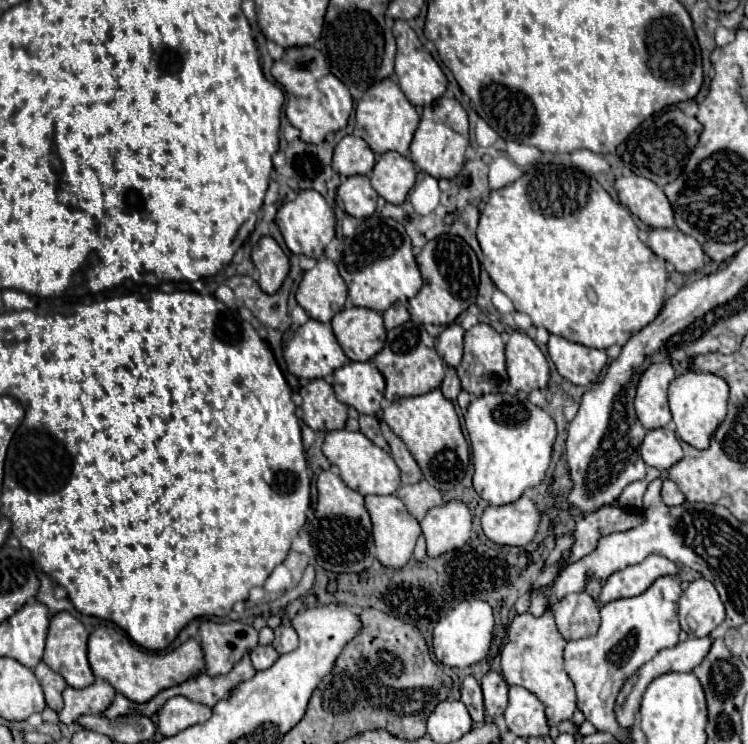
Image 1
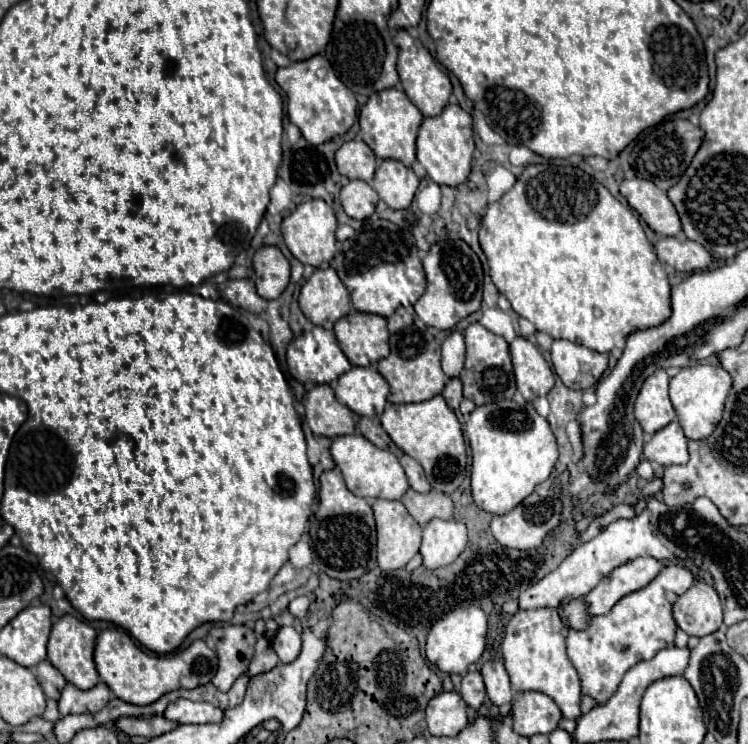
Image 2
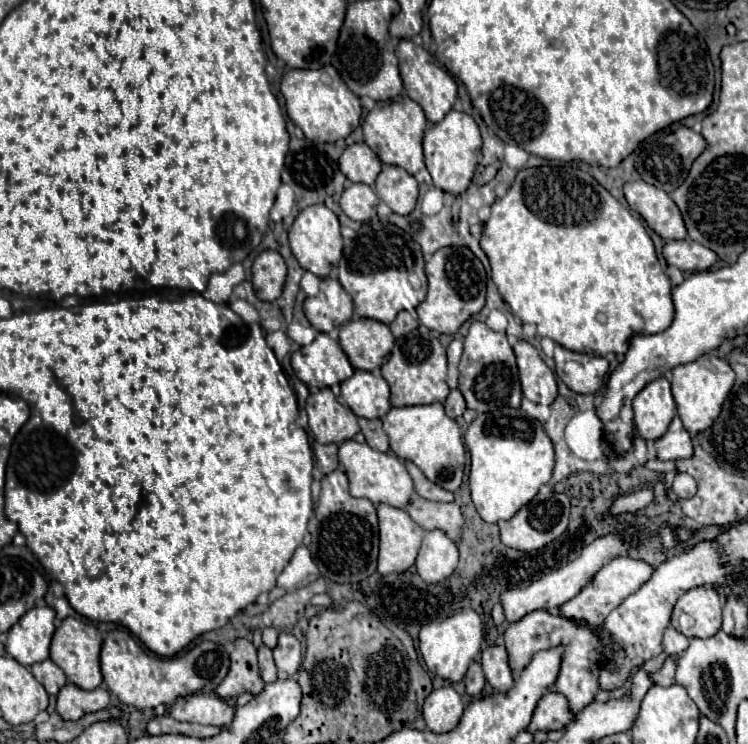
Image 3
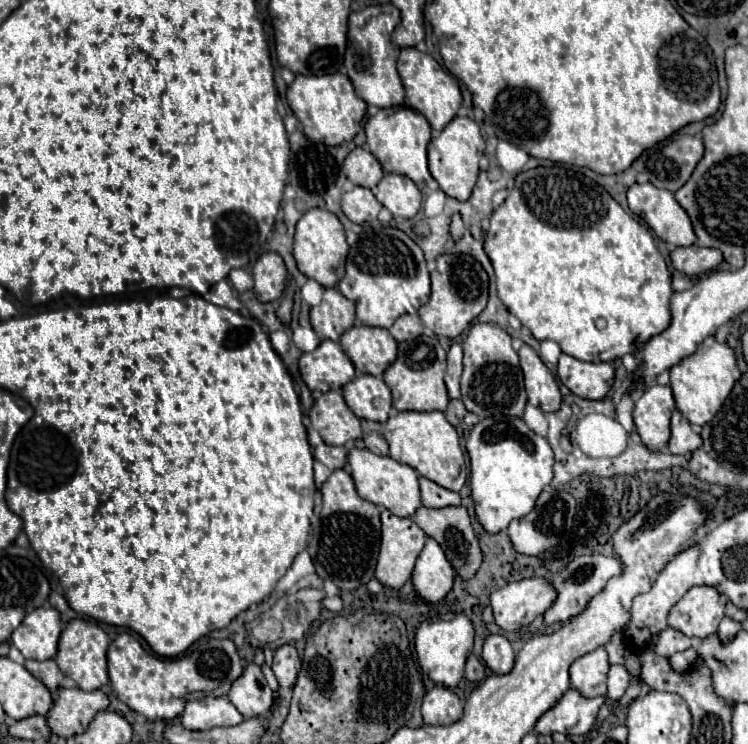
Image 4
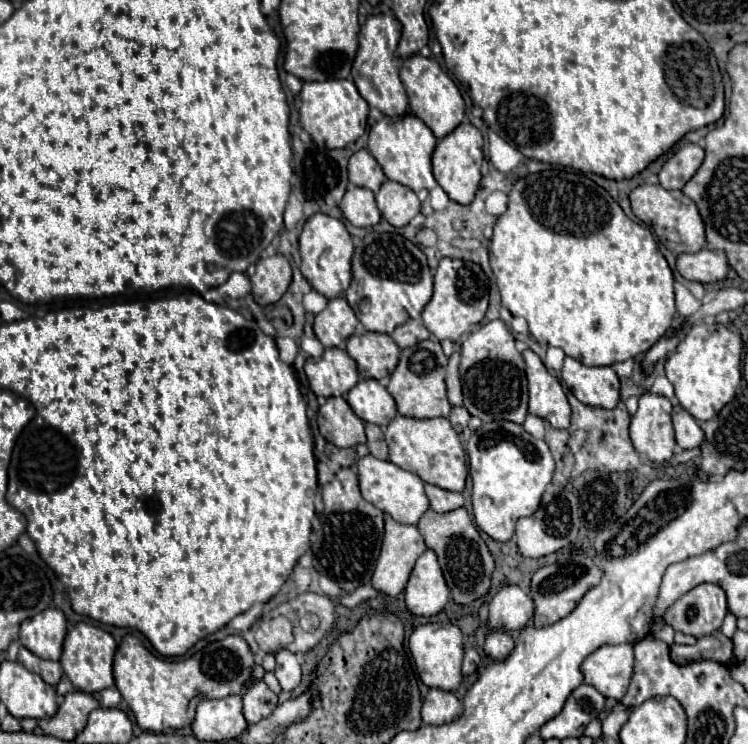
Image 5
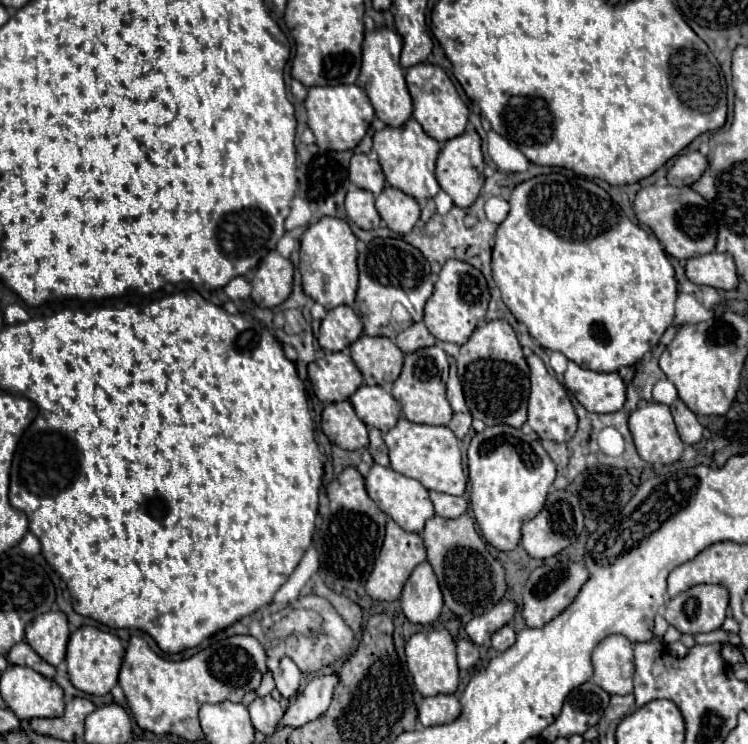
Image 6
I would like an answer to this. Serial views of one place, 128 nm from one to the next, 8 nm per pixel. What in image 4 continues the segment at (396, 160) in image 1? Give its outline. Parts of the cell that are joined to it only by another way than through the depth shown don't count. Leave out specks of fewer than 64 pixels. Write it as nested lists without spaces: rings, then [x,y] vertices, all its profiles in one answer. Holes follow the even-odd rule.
[[[386,174],[378,182],[376,198],[398,218],[412,218],[420,210],[422,194],[418,186],[400,174]]]

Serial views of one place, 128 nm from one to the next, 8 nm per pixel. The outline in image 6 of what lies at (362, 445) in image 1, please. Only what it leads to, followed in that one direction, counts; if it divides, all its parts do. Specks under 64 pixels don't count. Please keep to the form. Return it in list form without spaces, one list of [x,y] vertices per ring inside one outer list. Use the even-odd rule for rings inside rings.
[[[372,464],[370,472],[366,476],[366,492],[384,514],[388,514],[400,528],[404,528],[408,532],[422,532],[426,520],[434,516],[434,508],[428,498],[428,490],[418,480],[408,478],[392,468]]]

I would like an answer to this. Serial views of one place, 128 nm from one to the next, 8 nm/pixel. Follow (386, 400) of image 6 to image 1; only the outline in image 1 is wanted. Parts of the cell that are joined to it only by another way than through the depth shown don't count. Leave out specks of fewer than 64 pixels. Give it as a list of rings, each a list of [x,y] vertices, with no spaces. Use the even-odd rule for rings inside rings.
[[[346,362],[334,372],[336,398],[360,414],[378,414],[386,382],[372,362]]]

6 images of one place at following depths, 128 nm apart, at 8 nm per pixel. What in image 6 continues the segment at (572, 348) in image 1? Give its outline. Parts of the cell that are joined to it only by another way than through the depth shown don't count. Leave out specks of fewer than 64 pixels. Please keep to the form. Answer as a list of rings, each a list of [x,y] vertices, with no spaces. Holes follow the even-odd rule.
[[[568,362],[564,386],[590,412],[618,412],[626,400],[626,386],[618,372],[594,372]]]

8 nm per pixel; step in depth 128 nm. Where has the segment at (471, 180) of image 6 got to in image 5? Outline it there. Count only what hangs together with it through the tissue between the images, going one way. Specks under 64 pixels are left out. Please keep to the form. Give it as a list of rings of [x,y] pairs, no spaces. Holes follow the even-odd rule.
[[[470,122],[458,124],[450,134],[446,134],[444,138],[438,140],[434,154],[432,154],[432,174],[434,174],[436,182],[444,188],[444,192],[448,194],[450,200],[454,200],[458,204],[470,204],[474,200],[478,182],[482,178],[480,176],[480,164],[484,160],[482,146],[484,146],[484,138],[482,138],[480,130],[476,126],[472,126]]]

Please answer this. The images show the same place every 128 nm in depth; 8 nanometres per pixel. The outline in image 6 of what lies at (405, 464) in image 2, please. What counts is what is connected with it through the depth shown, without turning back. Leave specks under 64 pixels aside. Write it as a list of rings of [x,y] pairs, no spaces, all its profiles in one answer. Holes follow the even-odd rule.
[[[430,492],[430,500],[434,504],[434,510],[438,516],[442,518],[456,518],[460,514],[466,512],[468,502],[462,496],[450,496],[450,494],[442,494],[442,492]]]

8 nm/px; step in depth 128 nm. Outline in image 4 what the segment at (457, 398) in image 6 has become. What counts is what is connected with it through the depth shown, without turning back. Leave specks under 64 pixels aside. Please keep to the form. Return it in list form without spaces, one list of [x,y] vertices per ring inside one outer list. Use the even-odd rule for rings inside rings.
[[[452,344],[448,350],[448,370],[446,370],[446,388],[450,398],[460,398],[460,376],[462,376],[462,348]]]

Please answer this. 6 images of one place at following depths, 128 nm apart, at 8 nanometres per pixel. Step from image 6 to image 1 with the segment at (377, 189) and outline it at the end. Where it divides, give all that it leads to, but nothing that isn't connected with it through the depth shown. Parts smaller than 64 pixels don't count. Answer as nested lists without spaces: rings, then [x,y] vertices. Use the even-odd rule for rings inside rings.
[[[344,136],[334,148],[332,168],[342,176],[368,174],[376,164],[376,156],[370,146],[358,136]]]

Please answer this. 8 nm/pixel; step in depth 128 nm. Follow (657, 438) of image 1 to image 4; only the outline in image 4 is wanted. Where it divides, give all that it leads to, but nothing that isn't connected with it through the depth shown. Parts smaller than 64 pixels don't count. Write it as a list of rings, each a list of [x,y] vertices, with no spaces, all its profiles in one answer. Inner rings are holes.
[[[676,410],[672,414],[672,436],[668,440],[670,454],[688,454],[698,450],[702,444],[700,436],[692,430],[690,422]]]

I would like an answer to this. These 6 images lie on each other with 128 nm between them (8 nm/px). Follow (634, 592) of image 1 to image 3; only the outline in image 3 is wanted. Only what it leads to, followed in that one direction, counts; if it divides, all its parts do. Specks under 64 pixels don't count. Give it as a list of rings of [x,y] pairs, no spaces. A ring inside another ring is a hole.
[[[620,556],[616,560],[610,560],[592,580],[590,584],[578,594],[574,596],[572,600],[568,600],[566,604],[560,606],[560,612],[562,616],[570,618],[570,620],[586,620],[588,624],[592,626],[600,626],[604,622],[604,618],[618,606],[624,602],[626,596],[630,596],[632,592],[636,592],[646,580],[650,580],[652,576],[652,566],[644,560],[634,560],[634,558],[628,558],[628,556]]]

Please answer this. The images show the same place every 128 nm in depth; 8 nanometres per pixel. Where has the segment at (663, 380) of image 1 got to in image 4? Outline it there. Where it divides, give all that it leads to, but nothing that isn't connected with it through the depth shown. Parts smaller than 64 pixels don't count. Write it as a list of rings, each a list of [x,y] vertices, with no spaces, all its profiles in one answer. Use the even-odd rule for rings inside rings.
[[[652,384],[634,404],[634,428],[650,450],[660,450],[670,440],[670,416],[674,412],[670,386]]]

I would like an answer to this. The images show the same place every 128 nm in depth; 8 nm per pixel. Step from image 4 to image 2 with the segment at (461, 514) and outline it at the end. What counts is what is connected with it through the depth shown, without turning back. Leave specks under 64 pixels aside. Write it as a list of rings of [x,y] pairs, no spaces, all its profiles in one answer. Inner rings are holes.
[[[408,488],[408,492],[402,496],[402,504],[420,526],[424,526],[432,518],[450,520],[454,516],[452,500],[444,492],[436,492],[436,490],[420,494]]]

